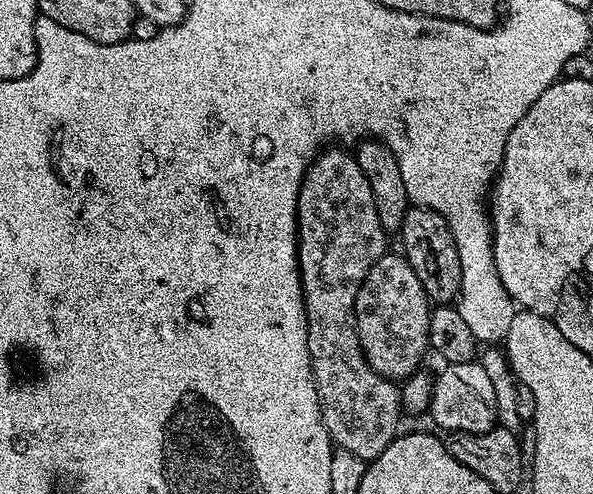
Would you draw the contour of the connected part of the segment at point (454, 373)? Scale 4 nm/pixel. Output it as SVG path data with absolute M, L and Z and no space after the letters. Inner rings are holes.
M481 361L446 364L442 368L442 371L437 371L434 379L434 391L428 411L429 417L434 417L435 424L439 426L437 429L442 432L459 430L469 434L483 434L495 429L498 422L498 401L496 400L496 392L492 389L492 380L488 380L488 372L484 372Z

